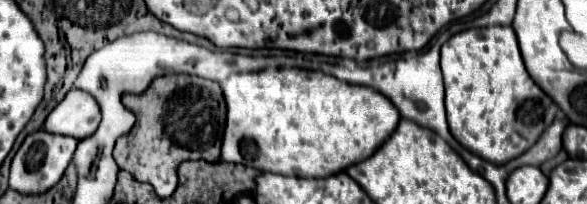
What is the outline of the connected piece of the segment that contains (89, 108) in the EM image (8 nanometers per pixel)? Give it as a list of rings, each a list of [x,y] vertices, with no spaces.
[[[69,90],[69,94],[51,110],[45,120],[45,130],[51,134],[65,134],[77,140],[91,136],[101,122],[97,100],[83,90]]]

